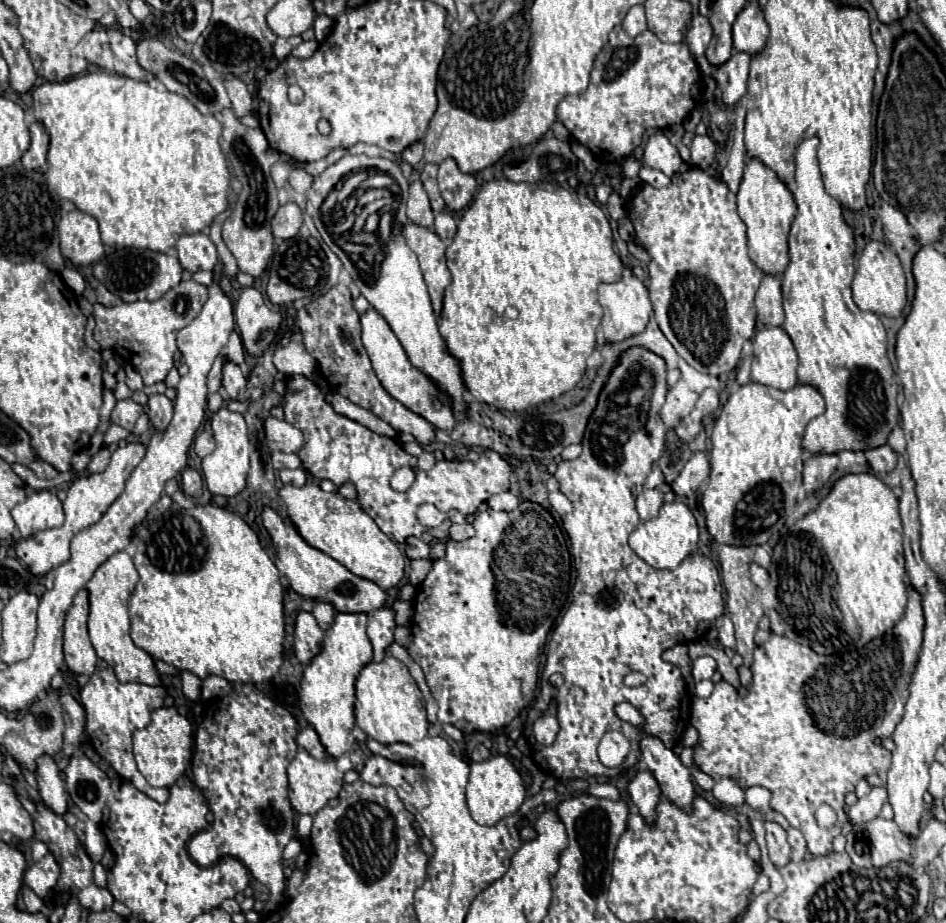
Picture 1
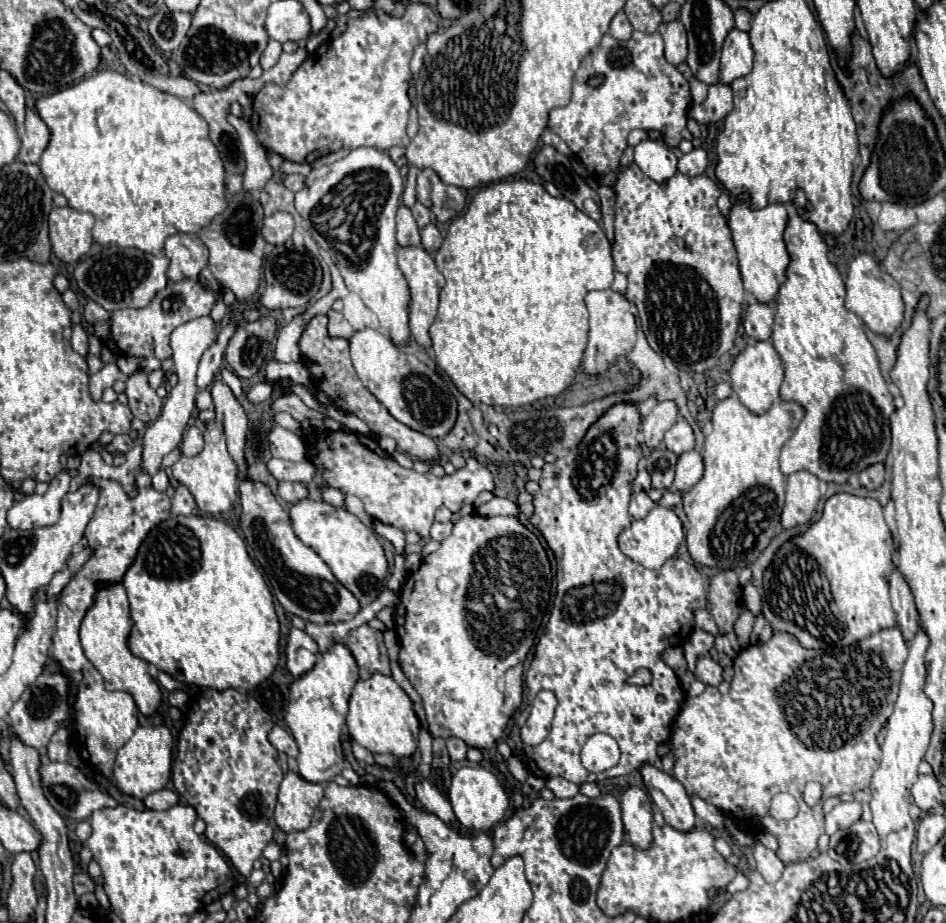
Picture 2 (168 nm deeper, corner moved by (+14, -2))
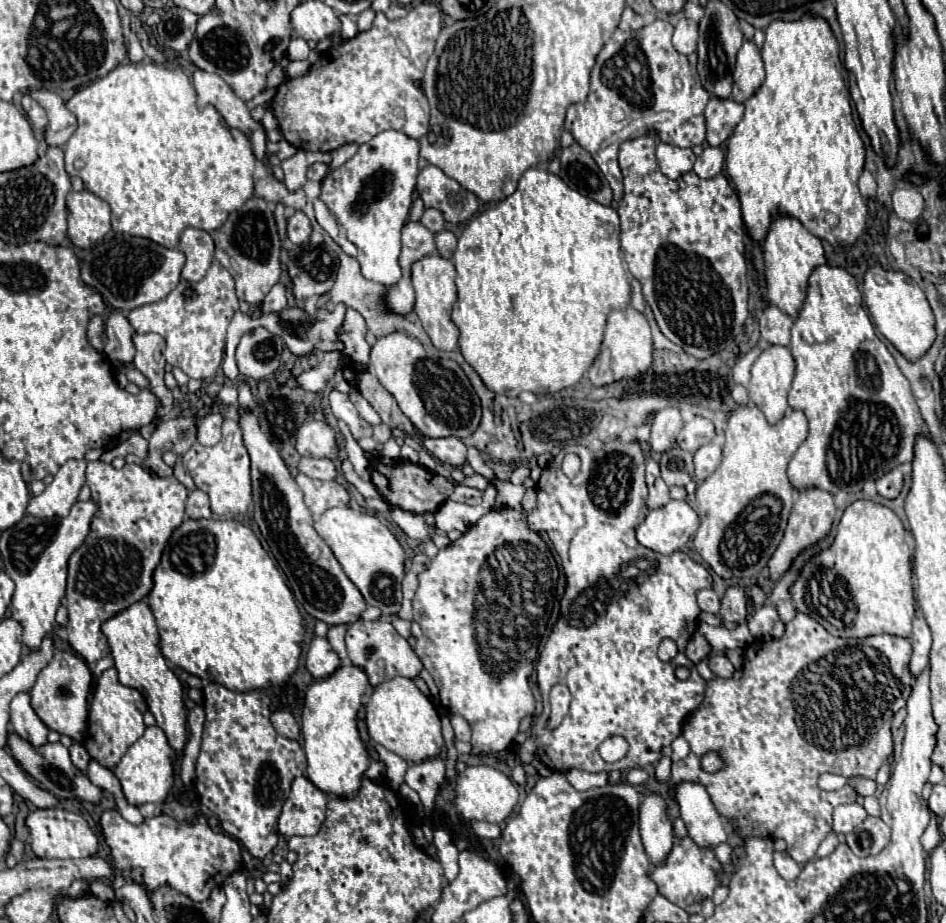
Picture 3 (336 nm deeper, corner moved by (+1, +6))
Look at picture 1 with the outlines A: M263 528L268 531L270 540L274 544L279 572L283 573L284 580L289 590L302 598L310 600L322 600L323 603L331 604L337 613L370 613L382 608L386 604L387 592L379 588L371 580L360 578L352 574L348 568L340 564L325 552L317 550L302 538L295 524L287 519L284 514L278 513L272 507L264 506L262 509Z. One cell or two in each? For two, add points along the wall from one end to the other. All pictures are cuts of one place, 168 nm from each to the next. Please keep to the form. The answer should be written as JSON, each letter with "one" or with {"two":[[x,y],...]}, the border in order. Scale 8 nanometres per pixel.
{"A":"one"}

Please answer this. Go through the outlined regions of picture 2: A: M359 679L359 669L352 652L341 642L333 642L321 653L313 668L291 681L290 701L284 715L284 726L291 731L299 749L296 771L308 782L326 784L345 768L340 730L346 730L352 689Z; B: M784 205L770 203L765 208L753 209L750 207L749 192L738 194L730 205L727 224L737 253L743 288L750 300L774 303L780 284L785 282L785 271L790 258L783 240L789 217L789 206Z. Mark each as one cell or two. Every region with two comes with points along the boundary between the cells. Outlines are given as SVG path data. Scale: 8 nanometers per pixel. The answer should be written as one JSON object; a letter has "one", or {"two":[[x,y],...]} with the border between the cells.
{"A":"one","B":"one"}

